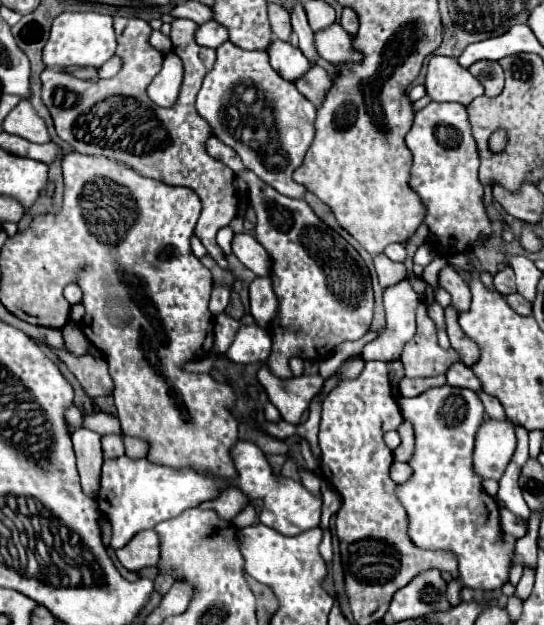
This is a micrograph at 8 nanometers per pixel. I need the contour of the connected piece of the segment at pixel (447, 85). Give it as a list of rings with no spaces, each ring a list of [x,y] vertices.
[[[433,56],[427,66],[425,88],[435,102],[469,104],[483,94],[483,86],[455,58]]]

